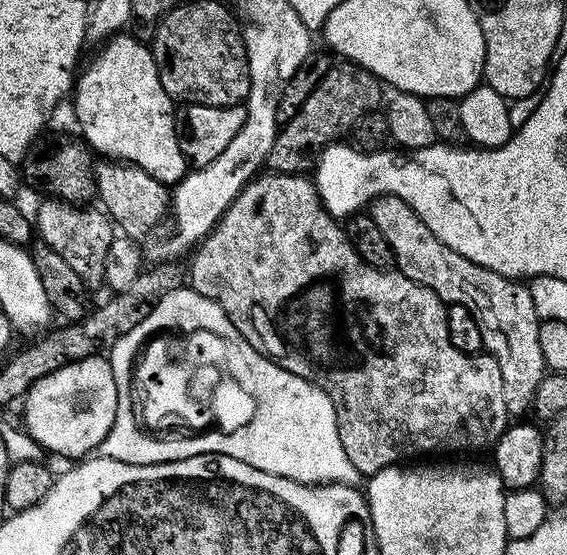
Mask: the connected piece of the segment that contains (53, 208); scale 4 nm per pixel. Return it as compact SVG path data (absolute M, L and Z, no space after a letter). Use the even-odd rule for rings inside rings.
M56 197L42 198L35 220L35 231L40 242L50 246L71 265L89 289L101 287L105 278L107 249L115 237L115 224L104 210L93 205L67 203ZM97 210L97 211L96 211Z

